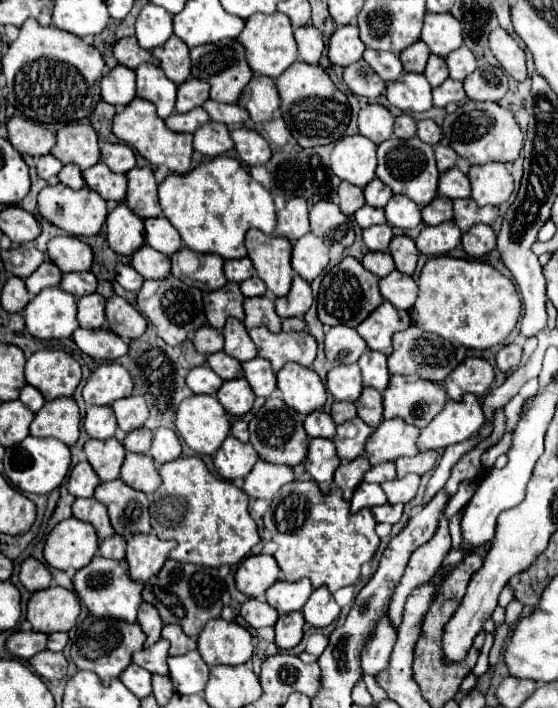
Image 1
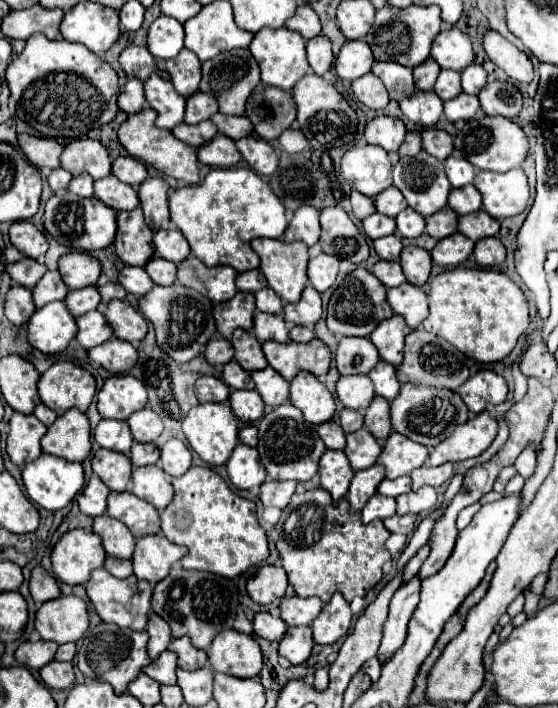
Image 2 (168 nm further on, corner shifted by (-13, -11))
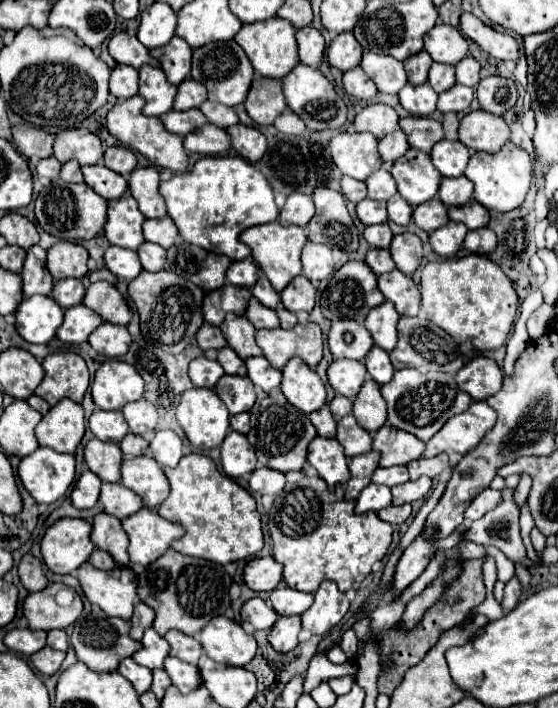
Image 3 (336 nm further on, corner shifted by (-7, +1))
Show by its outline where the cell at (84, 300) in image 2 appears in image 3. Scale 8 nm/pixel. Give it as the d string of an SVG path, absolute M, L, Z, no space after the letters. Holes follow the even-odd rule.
M61 279L53 287L53 299L63 309L79 305L83 301L83 297L85 297L85 287L79 279Z

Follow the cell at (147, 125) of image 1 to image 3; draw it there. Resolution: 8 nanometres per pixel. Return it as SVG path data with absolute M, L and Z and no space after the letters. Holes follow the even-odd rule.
M135 95L131 99L125 99L125 101L117 103L107 115L109 133L113 137L117 137L121 143L125 143L127 147L145 155L153 165L163 167L163 169L173 169L177 173L185 173L187 165L189 165L189 159L187 159L185 149L183 149L183 137L179 137L175 133L169 133L157 117L145 117L143 105L145 105L145 99L141 99L141 95Z

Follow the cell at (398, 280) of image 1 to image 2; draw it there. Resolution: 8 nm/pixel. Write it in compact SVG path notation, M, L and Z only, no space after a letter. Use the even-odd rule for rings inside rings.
M403 283L399 287L387 289L387 301L391 309L397 315L401 315L411 329L419 329L429 313L425 291L411 283Z

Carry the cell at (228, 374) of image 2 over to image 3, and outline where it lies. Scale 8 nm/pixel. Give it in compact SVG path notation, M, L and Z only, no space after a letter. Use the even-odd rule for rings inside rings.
M223 347L219 351L219 359L217 361L225 369L225 373L229 373L229 375L245 375L245 361L233 349Z

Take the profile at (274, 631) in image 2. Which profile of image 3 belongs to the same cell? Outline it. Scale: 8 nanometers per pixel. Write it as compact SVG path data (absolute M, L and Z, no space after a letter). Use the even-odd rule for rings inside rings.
M253 597L245 601L241 607L241 619L253 623L255 629L271 629L271 625L277 621L277 613L259 597Z

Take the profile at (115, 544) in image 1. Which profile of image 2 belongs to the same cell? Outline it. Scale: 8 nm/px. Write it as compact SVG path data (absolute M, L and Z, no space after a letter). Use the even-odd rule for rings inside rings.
M107 557L107 559L105 559L105 569L107 569L113 577L117 577L117 579L127 579L129 575L133 575L131 561L127 561L127 559Z

